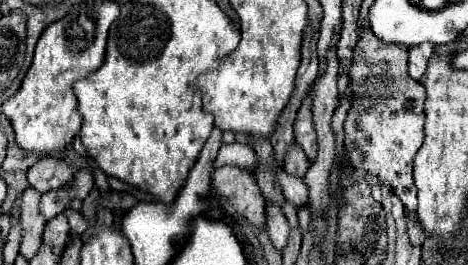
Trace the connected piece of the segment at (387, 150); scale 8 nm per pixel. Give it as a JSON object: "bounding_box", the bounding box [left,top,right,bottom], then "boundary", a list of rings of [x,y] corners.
{"bounding_box":[345,29,425,211],"boundary":[[[365,29],[359,33],[359,41],[357,45],[353,47],[353,59],[351,59],[351,67],[349,67],[349,87],[353,91],[351,95],[351,109],[347,113],[347,119],[345,119],[345,149],[347,149],[347,157],[349,157],[349,163],[355,167],[355,169],[363,169],[367,173],[373,173],[377,175],[381,181],[389,183],[395,191],[395,195],[401,199],[401,203],[409,209],[409,211],[415,211],[417,209],[417,191],[415,191],[415,183],[413,183],[413,157],[417,155],[421,143],[423,143],[423,119],[425,119],[425,113],[423,113],[423,101],[425,101],[425,87],[421,83],[417,83],[415,79],[409,77],[407,73],[407,47],[405,45],[395,45],[395,43],[383,43],[381,39],[377,39],[373,35],[371,29]]]}

